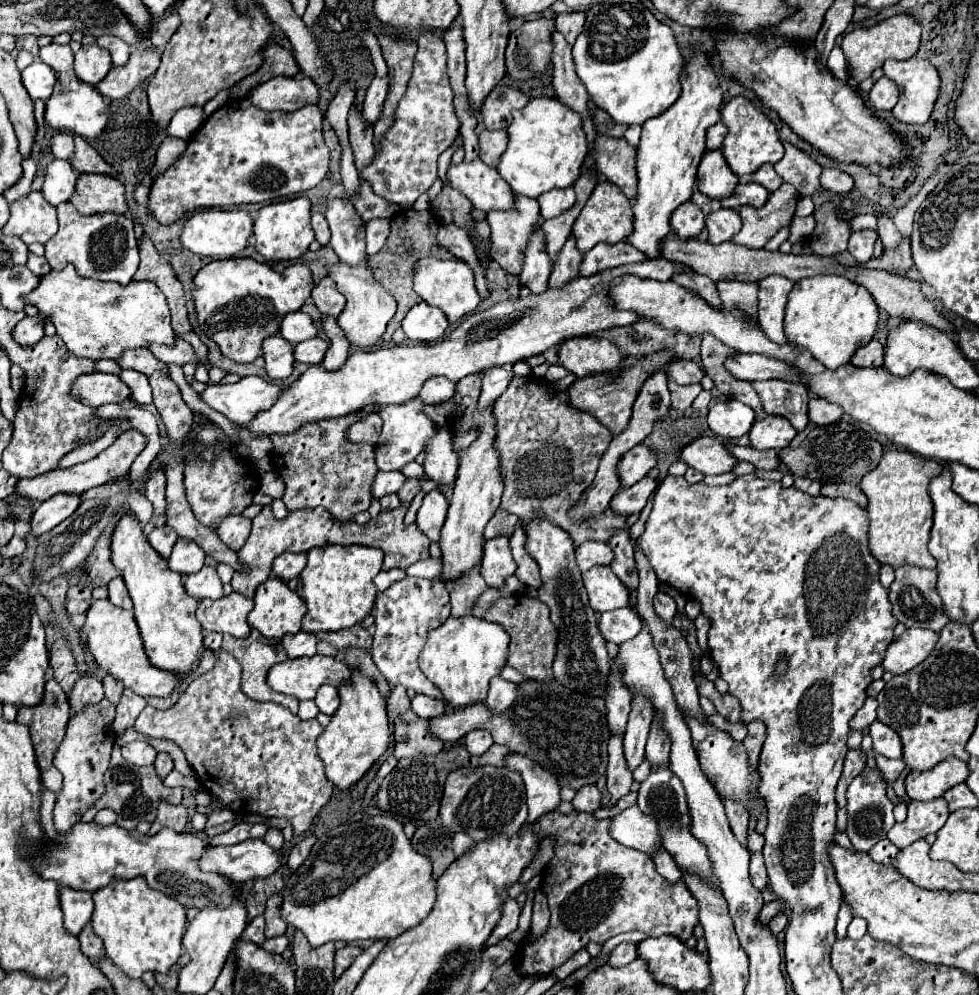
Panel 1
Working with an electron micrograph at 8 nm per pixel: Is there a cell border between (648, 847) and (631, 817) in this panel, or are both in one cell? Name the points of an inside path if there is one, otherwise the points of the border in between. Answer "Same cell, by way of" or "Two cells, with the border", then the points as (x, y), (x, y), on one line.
Same cell, by way of (632, 833)

